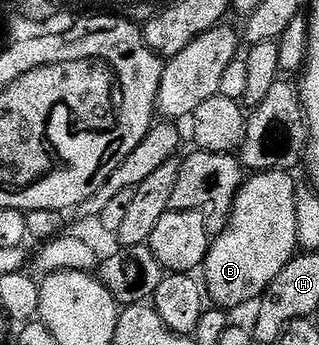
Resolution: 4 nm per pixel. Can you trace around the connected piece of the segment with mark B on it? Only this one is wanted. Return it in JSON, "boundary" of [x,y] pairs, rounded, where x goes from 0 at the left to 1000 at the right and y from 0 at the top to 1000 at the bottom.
{"boundary":[[[806,496],[793,513],[765,528],[743,554],[730,600],[718,609],[705,667],[665,690],[655,736],[643,745],[636,771],[636,826],[649,861],[671,887],[708,901],[734,901],[777,872],[803,875],[828,849],[834,832],[900,774],[900,762],[934,730],[931,684],[925,681],[925,554],[931,536],[903,499]]]}

